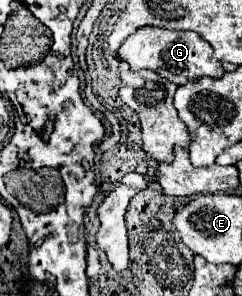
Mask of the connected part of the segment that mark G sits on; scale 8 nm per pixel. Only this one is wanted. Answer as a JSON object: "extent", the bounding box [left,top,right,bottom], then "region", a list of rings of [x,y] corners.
{"extent":[117,27,223,85],"region":[[[141,27],[137,29],[129,39],[125,39],[117,51],[119,59],[125,61],[131,69],[141,71],[141,69],[151,69],[165,79],[173,79],[175,85],[185,85],[189,81],[201,79],[201,77],[213,77],[219,79],[223,77],[223,67],[215,59],[221,57],[219,51],[215,51],[207,41],[203,41],[197,33],[193,31],[167,31],[159,27]]]}

